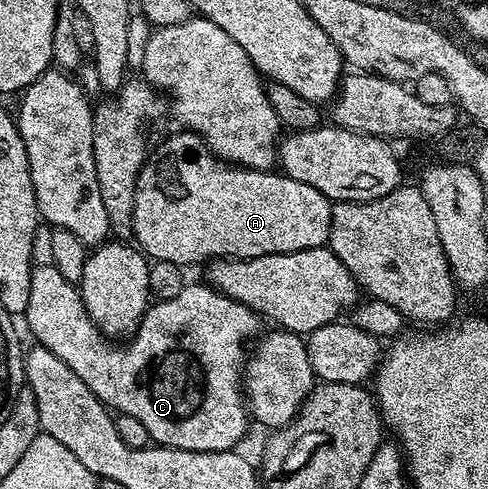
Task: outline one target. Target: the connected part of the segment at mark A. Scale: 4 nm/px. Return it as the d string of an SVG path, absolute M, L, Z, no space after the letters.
M186 128L178 132L180 134L169 135L156 150L154 147L150 151L137 176L133 200L133 238L148 259L157 262L169 260L190 268L194 262L207 264L216 258L253 258L328 245L333 203L317 192L317 188L301 184L301 180L293 180L282 172L232 166L217 157L201 135Z

